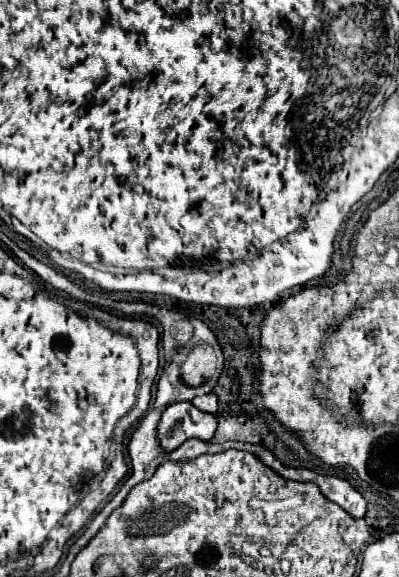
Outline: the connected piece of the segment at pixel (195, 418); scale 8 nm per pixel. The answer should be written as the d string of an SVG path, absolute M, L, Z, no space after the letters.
M189 401L169 405L159 421L157 437L165 453L177 449L189 437L201 437L209 441L217 429L217 419L213 413L199 411Z

